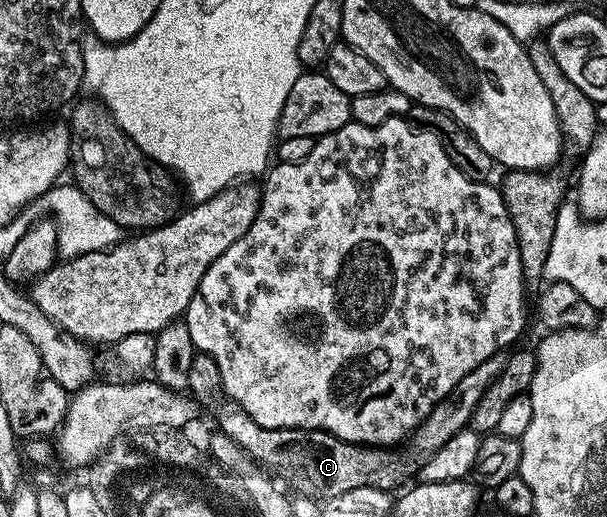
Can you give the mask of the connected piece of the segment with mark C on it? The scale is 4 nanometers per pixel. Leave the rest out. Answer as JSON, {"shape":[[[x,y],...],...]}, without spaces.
{"shape":[[[195,352],[192,368],[188,370],[186,389],[206,405],[222,400],[214,409],[218,416],[217,428],[228,435],[232,443],[242,448],[243,453],[252,461],[273,474],[279,473],[286,480],[294,481],[299,490],[315,498],[325,499],[344,495],[344,491],[352,491],[352,487],[376,487],[394,491],[397,485],[405,486],[424,467],[424,463],[428,463],[428,459],[432,459],[432,455],[436,455],[436,451],[440,451],[440,447],[444,447],[444,443],[456,435],[456,431],[470,425],[476,403],[484,399],[484,391],[488,391],[488,387],[492,387],[494,380],[504,371],[507,360],[505,352],[494,353],[484,363],[480,363],[480,367],[472,367],[472,371],[468,371],[468,375],[464,375],[464,379],[460,379],[460,383],[456,383],[456,387],[452,387],[452,391],[448,391],[440,403],[436,403],[434,410],[418,424],[407,440],[401,442],[400,447],[354,445],[336,435],[325,433],[323,429],[260,427],[260,423],[252,420],[234,401],[223,399],[220,367],[216,367],[216,359],[206,353]]]}

